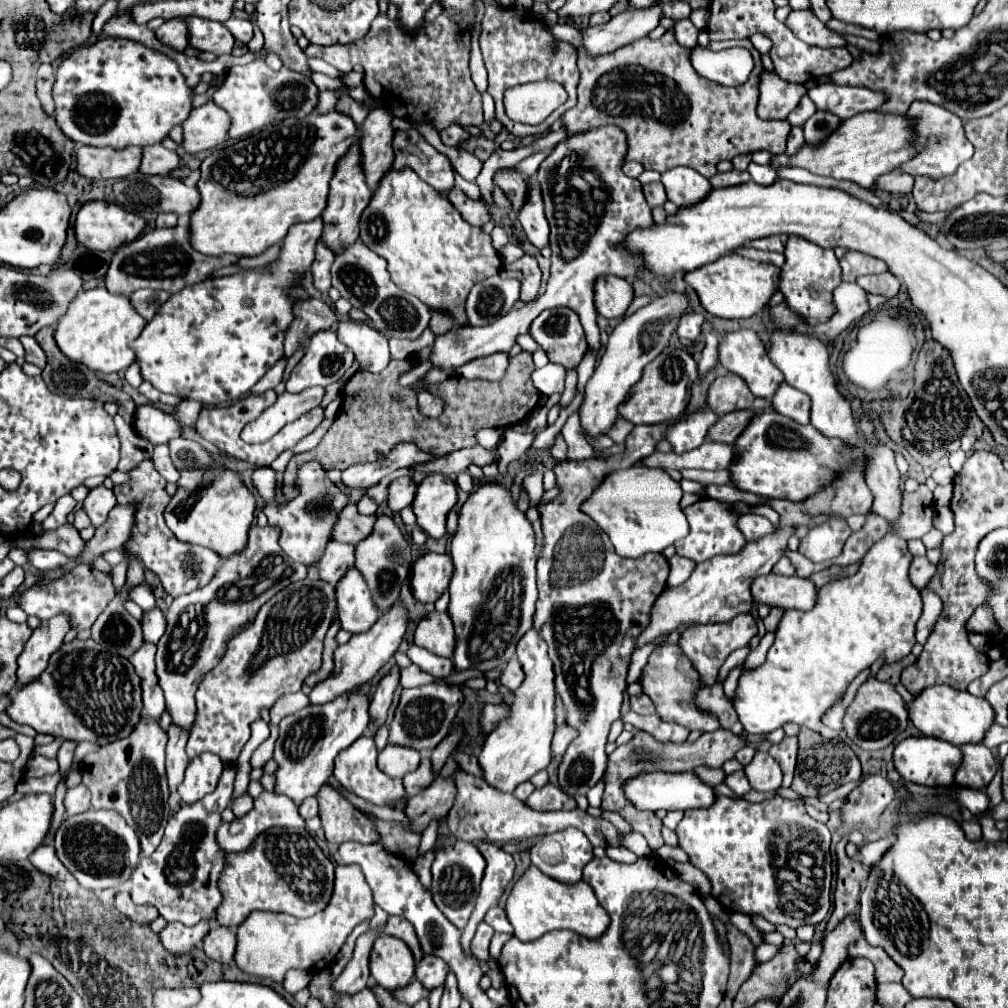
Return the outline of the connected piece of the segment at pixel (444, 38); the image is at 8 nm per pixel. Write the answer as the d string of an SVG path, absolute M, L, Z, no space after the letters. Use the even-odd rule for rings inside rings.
M383 14L383 16L377 16L377 18L373 20L369 32L363 36L363 40L353 42L353 44L339 44L339 46L317 46L317 44L309 44L307 50L305 50L305 54L307 54L307 56L323 58L323 60L325 60L327 64L331 64L331 66L335 66L335 62L353 62L353 54L359 54L359 64L363 66L363 72L365 72L365 76L363 76L363 86L367 88L369 96L375 98L375 102L377 102L379 106L385 106L387 110L391 110L393 116L403 118L403 120L407 120L407 122L411 122L411 124L431 124L437 132L439 132L439 130L445 130L447 126L453 126L453 124L457 124L457 126L481 126L481 124L483 124L481 94L477 92L477 88L475 88L475 84L473 84L473 80L471 80L471 72L469 72L469 38L465 36L465 38L463 38L463 44L457 42L457 26L447 18L447 14L441 14L435 22L425 22L423 30L421 30L415 38L405 36L403 30L401 30L401 24L395 22L395 20L389 20L389 18Z

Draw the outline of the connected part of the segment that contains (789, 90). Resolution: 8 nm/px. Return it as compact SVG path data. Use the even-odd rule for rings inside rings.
M763 72L759 84L759 106L757 114L761 118L787 118L787 114L799 104L801 96L807 92L803 84L791 84L781 80L777 74Z

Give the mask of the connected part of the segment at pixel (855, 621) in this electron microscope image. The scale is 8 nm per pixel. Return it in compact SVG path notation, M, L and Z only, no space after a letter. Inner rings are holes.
M887 534L865 554L857 574L819 588L813 610L785 612L765 664L755 670L745 670L735 690L733 706L747 734L769 734L785 722L795 722L821 732L825 738L840 735L841 731L823 725L820 719L823 712L881 654L887 662L897 662L915 644L921 594L907 576L911 560L907 542L895 534Z

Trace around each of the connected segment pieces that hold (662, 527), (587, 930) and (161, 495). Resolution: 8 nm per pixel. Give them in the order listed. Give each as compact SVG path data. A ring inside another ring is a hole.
M631 466L627 470L609 472L583 502L581 510L609 536L615 552L623 558L639 558L647 552L663 552L667 546L681 540L689 526L681 510L683 490L665 470L649 470Z
M529 866L525 870L525 874L515 882L509 898L507 898L507 918L511 922L511 926L515 928L515 936L519 940L535 940L539 936L543 936L545 932L551 932L551 930L573 930L581 936L587 936L587 938L597 938L605 932L605 928L609 926L609 916L605 912L605 908L597 902L595 894L593 894L593 888L587 884L587 882L577 882L577 884L563 884L563 882L555 882L553 878L547 878L539 868L535 866Z
M147 460L147 462L141 462L139 466L135 466L135 470L131 470L129 484L115 484L115 496L117 496L119 504L127 504L133 500L139 502L131 538L127 540L127 544L123 548L129 550L131 556L139 556L143 560L143 564L159 576L165 592L171 594L173 598L177 598L181 594L189 594L189 592L205 586L207 582L211 582L211 578L217 574L223 560L217 554L213 554L213 550L191 546L191 544L179 542L175 538L175 534L167 528L167 524L163 520L163 510L169 502L169 494L163 488L165 488L165 478L161 474L157 474L153 470L151 460Z

